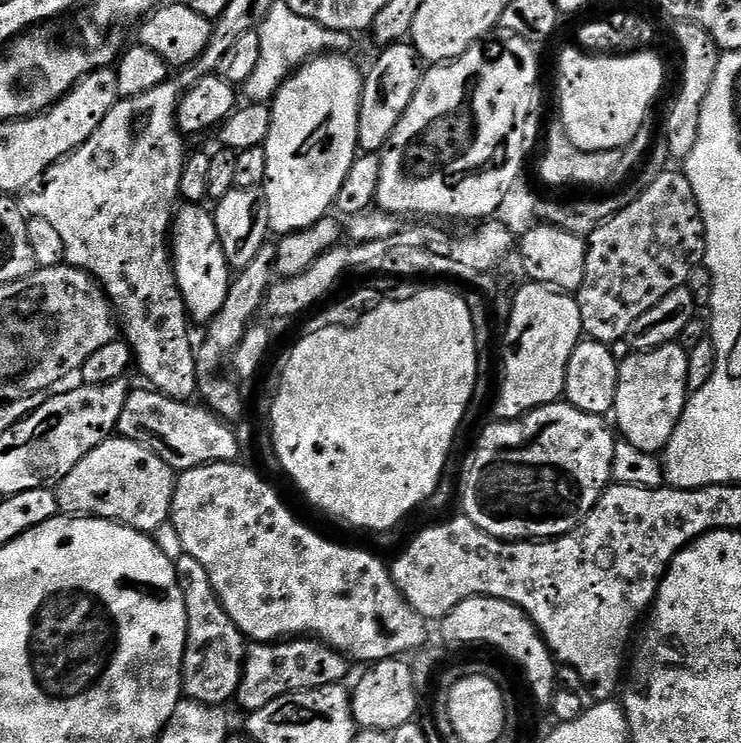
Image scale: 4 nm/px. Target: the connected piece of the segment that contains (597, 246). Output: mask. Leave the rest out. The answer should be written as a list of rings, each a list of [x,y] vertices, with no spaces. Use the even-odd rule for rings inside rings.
[[[665,170],[657,180],[643,189],[645,192],[641,196],[637,195],[617,216],[611,216],[605,224],[598,226],[598,230],[594,230],[592,236],[587,237],[586,247],[588,253],[586,254],[586,270],[584,271],[582,286],[578,293],[578,303],[580,313],[582,314],[584,336],[589,340],[597,340],[600,344],[616,346],[619,340],[623,341],[627,337],[628,331],[634,326],[634,322],[638,322],[638,318],[642,318],[642,314],[646,314],[646,310],[654,310],[654,306],[658,306],[658,302],[662,302],[662,298],[666,298],[666,294],[685,287],[689,283],[688,279],[691,276],[690,287],[697,301],[708,302],[712,299],[712,276],[708,273],[707,268],[701,266],[704,262],[704,251],[706,250],[706,230],[704,229],[702,210],[698,206],[698,198],[694,198],[694,186],[690,186],[688,177],[684,175],[683,171],[672,171]]]

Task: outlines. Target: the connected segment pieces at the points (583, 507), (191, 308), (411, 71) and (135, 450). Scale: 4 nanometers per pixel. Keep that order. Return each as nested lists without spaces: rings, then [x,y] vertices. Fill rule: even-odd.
[[[567,402],[535,408],[519,420],[489,423],[475,440],[468,465],[460,476],[462,512],[474,526],[500,540],[535,542],[568,535],[583,524],[613,483],[612,467],[618,443],[613,425],[605,417],[586,414]]]
[[[185,203],[175,213],[170,229],[172,268],[176,271],[178,290],[184,299],[184,307],[193,321],[210,322],[222,310],[228,288],[234,279],[218,238],[216,218],[207,207]]]
[[[411,42],[389,44],[372,65],[363,73],[364,89],[360,99],[360,118],[358,120],[359,151],[364,154],[379,154],[388,147],[388,140],[394,134],[402,114],[414,102],[418,86],[426,71],[425,61],[420,59],[418,50]]]
[[[109,438],[103,440],[97,448],[90,450],[70,474],[61,480],[55,489],[60,512],[70,516],[91,516],[97,520],[112,520],[116,524],[127,524],[128,527],[155,534],[158,526],[169,523],[172,514],[172,499],[176,489],[177,473],[158,454],[133,440]]]

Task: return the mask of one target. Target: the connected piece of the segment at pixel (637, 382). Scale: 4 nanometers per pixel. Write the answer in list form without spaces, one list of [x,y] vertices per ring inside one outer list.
[[[673,342],[663,344],[661,348],[651,348],[648,352],[633,351],[632,356],[619,361],[614,424],[630,446],[660,454],[670,442],[688,405],[688,353],[687,347]]]

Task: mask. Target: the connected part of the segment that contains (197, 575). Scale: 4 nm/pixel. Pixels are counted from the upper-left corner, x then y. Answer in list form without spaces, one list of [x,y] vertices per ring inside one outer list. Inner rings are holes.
[[[184,555],[174,563],[178,586],[182,590],[182,602],[186,602],[188,627],[188,641],[184,647],[184,661],[180,671],[182,692],[189,700],[219,708],[235,697],[242,682],[246,638],[238,626],[234,626],[230,614],[226,614],[214,586],[210,586],[210,578],[202,562]]]

